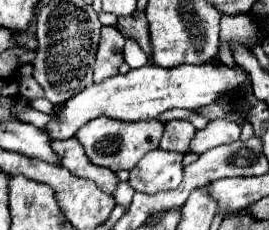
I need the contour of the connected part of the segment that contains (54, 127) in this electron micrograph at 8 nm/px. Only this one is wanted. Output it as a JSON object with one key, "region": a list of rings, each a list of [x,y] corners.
{"region":[[[145,65],[131,69],[125,75],[109,77],[97,85],[89,85],[67,101],[59,113],[59,121],[49,123],[45,131],[51,139],[67,139],[75,131],[95,117],[109,117],[119,121],[145,121],[155,119],[169,109],[199,109],[223,93],[237,93],[247,83],[245,69],[229,69],[225,65],[179,65],[177,69],[165,69],[157,65]]]}

